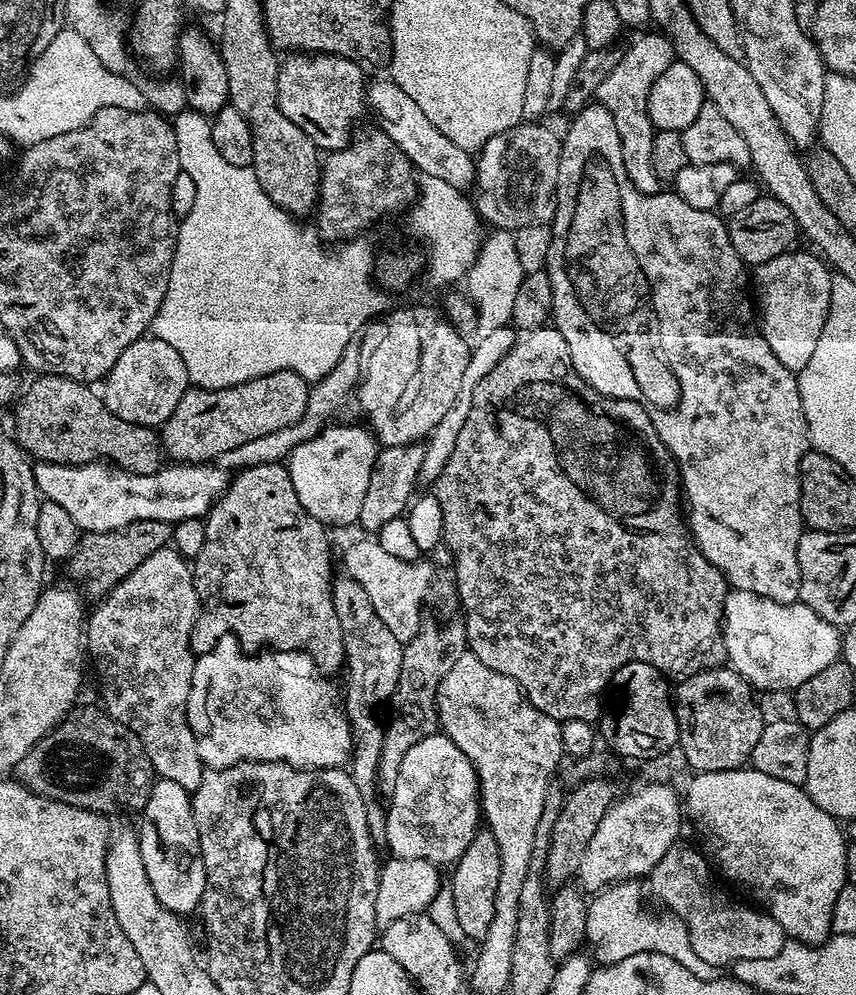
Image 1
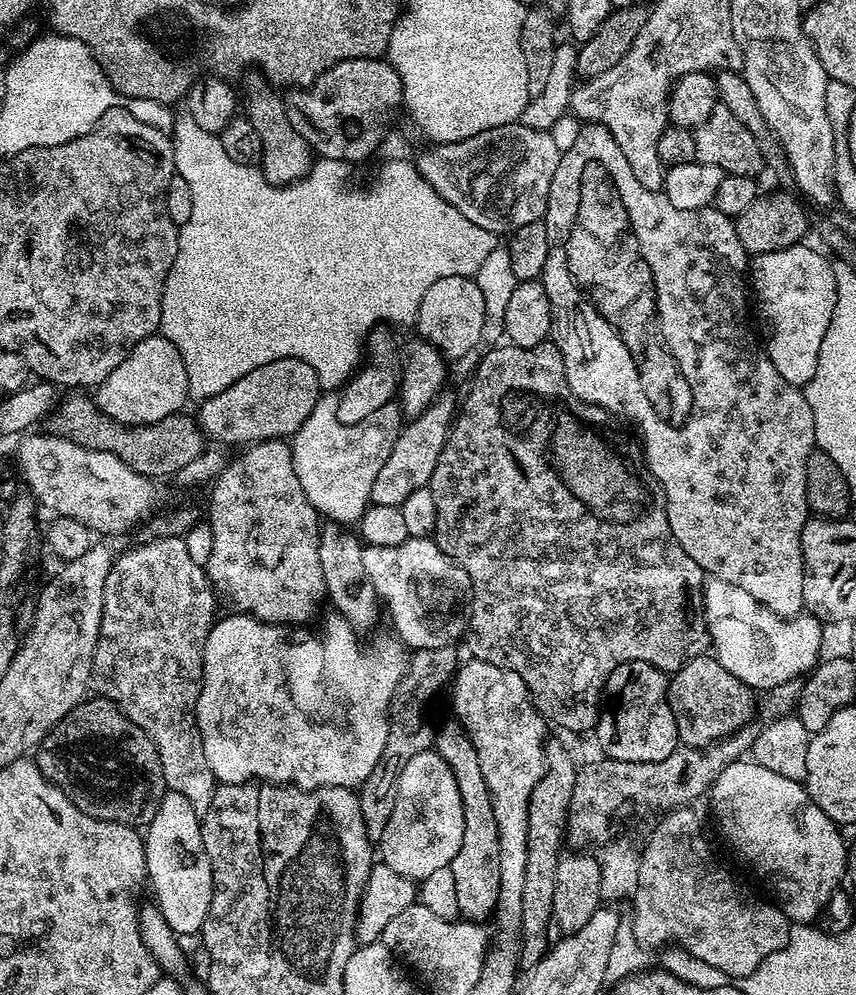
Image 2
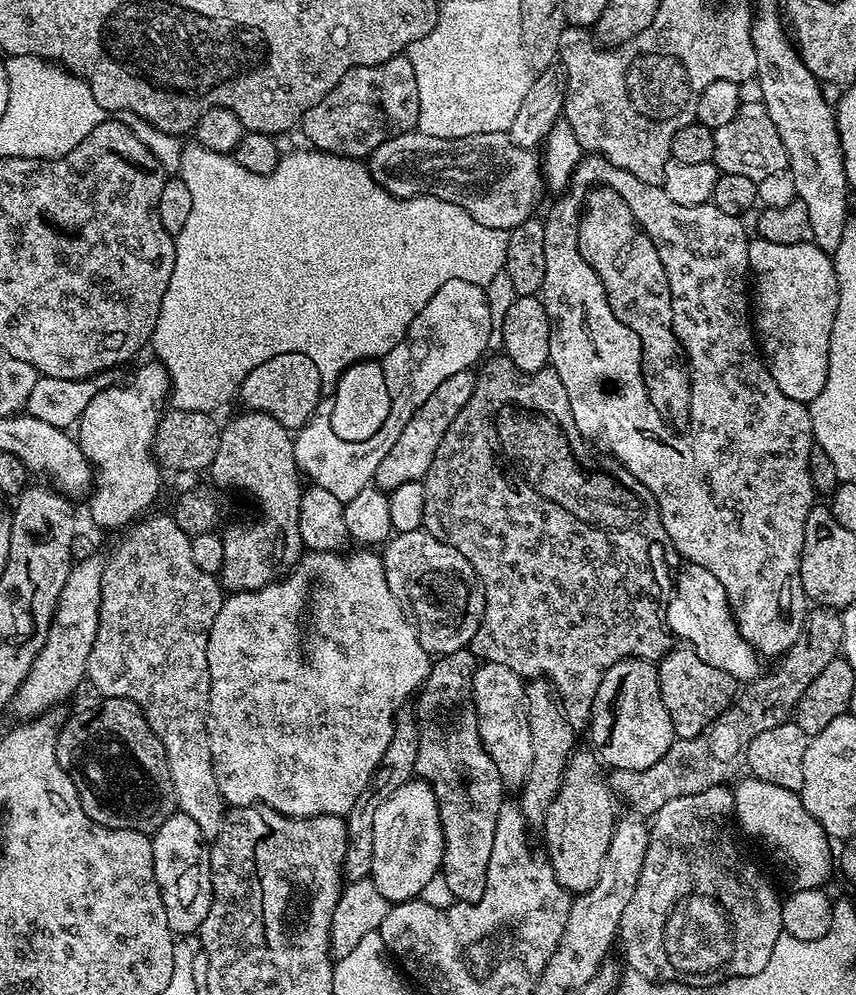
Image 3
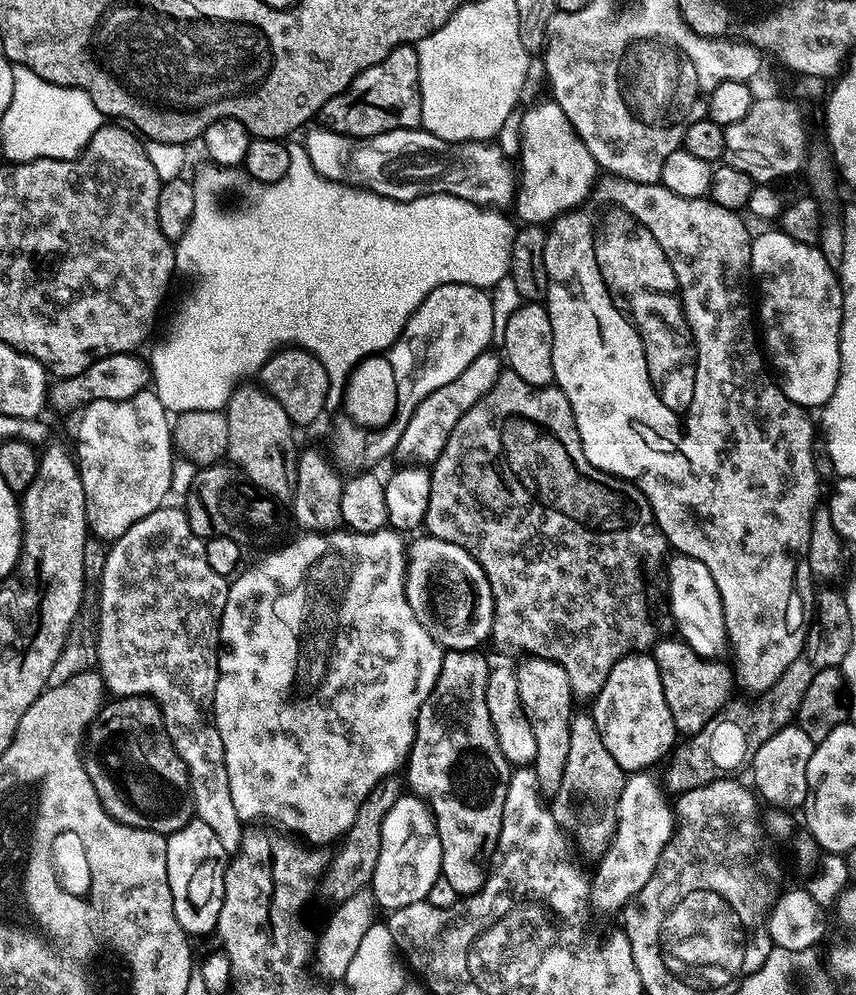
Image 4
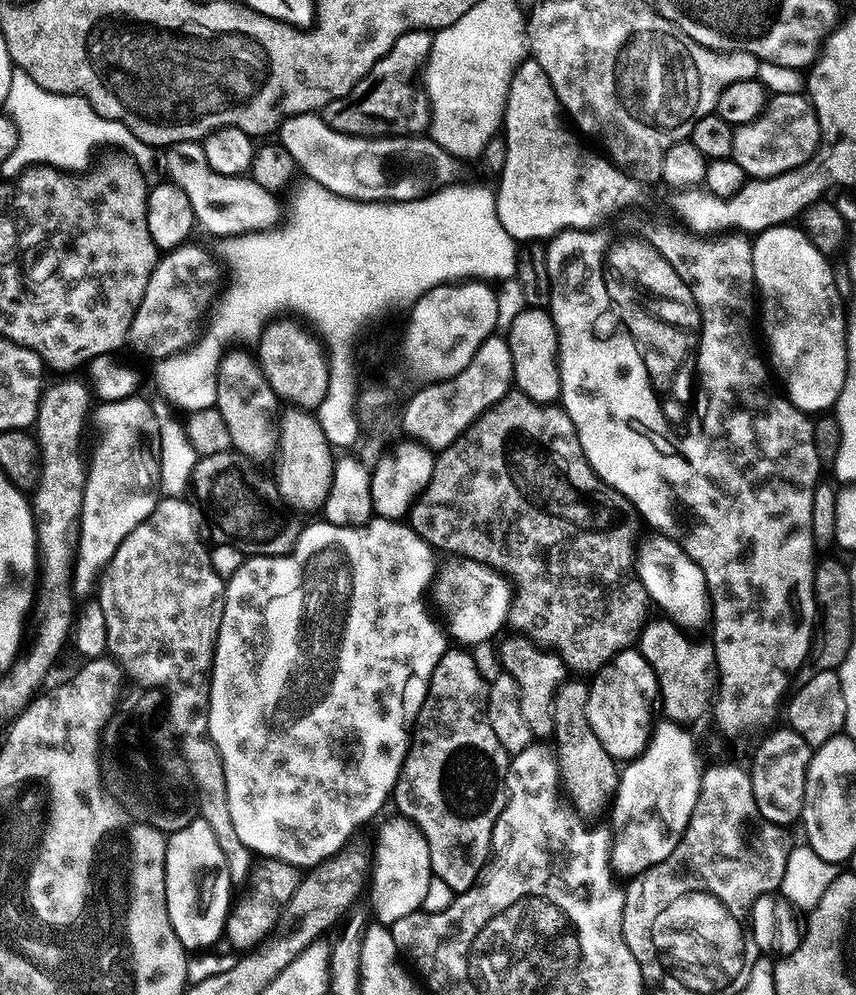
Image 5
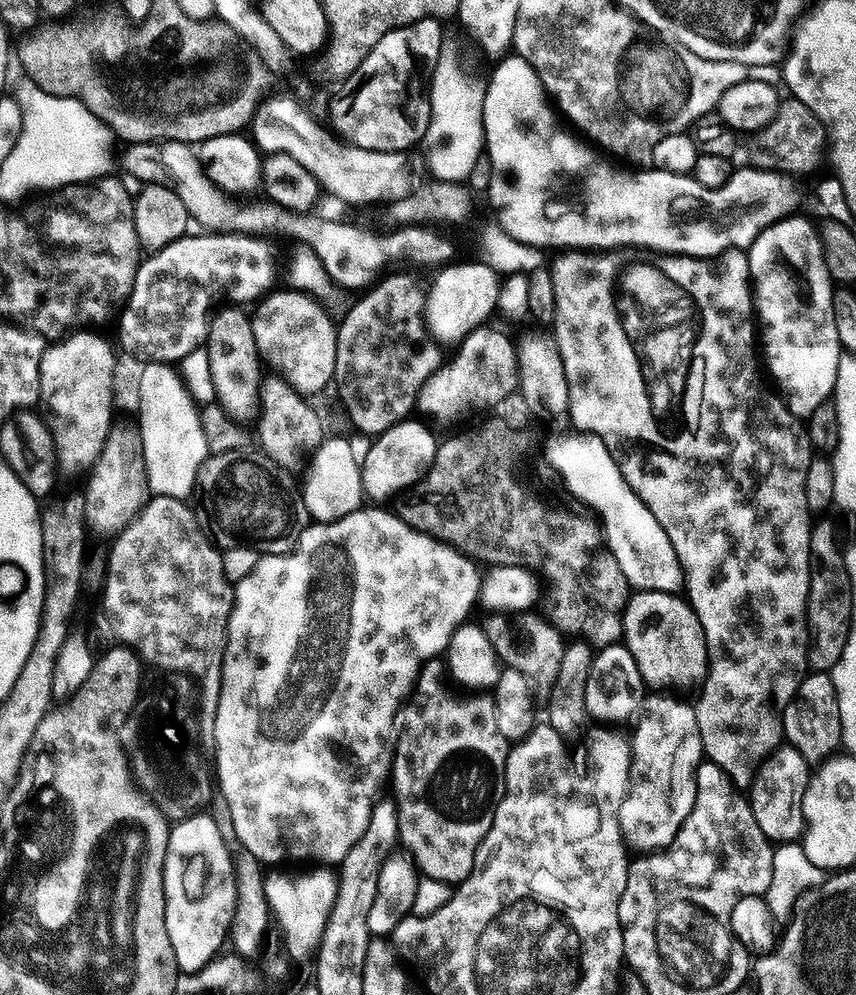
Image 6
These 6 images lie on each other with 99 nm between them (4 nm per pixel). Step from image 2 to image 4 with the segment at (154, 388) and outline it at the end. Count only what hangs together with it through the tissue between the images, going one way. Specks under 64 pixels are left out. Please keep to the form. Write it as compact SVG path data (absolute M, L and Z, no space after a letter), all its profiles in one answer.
M145 390L126 398L125 401L94 401L85 407L79 416L74 459L80 470L82 490L86 494L88 527L95 539L111 542L121 537L126 530L130 530L130 526L163 507L168 500L166 498L170 496L174 463L170 413L162 406L155 391Z

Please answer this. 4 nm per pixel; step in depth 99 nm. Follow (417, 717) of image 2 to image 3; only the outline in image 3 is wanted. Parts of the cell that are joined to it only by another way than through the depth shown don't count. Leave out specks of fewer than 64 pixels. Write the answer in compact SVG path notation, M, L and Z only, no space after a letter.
M405 706L396 714L394 734L390 738L390 746L382 758L380 767L372 775L372 781L358 794L354 806L348 812L346 823L348 825L348 849L344 859L344 875L349 881L367 880L372 874L372 859L374 858L374 813L378 806L386 802L401 786L413 779L418 758L418 740L420 738L420 722L415 711Z

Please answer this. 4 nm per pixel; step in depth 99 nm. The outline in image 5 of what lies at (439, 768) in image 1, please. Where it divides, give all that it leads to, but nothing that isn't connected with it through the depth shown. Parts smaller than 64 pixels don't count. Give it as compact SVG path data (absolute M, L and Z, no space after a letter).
M399 814L393 817L393 820L386 821L380 828L376 842L376 860L374 856L374 863L370 868L370 912L375 923L385 926L398 922L398 918L406 918L406 914L423 909L427 886L433 877L428 843L423 834L411 820L405 820Z

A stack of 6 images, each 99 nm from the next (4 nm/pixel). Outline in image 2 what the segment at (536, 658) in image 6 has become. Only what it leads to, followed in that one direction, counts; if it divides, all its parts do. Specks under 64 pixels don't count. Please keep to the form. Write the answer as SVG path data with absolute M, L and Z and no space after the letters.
M549 739L544 753L544 773L534 786L534 794L530 794L530 810L526 826L526 887L522 890L522 918L518 929L524 935L518 944L518 960L525 969L536 967L550 947L548 928L553 927L552 903L554 902L554 885L558 879L558 862L562 855L560 844L565 841L565 820L570 806L570 798L574 789L577 762L559 744Z

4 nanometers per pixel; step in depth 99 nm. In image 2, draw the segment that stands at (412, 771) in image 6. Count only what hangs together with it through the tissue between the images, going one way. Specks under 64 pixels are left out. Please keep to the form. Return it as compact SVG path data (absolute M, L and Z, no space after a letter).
M458 722L440 724L434 741L434 750L450 766L458 782L458 794L462 794L464 829L462 846L454 854L450 865L454 874L455 893L458 898L458 912L465 920L487 921L488 915L496 912L498 890L500 889L500 847L498 846L498 822L494 822L494 806L486 778L482 778L482 766L478 754Z

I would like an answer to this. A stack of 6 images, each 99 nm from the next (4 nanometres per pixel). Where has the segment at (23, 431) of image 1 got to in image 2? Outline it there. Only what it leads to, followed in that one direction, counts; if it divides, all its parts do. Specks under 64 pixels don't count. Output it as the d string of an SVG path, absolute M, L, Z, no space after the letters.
M68 394L55 405L51 413L51 431L88 450L109 452L117 456L130 470L149 478L173 478L182 467L189 465L206 450L206 437L191 415L177 414L162 418L156 424L119 424L96 405L88 394Z

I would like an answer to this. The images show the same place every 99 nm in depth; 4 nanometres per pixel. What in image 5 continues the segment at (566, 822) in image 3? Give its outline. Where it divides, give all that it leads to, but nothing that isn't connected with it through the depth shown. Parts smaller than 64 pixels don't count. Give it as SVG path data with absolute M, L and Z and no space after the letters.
M568 678L557 686L552 707L552 736L557 744L555 754L560 761L562 786L572 806L581 814L605 809L618 783L617 761L613 760L602 742L598 742L598 734L594 734L590 718L586 715L587 701L588 684Z

